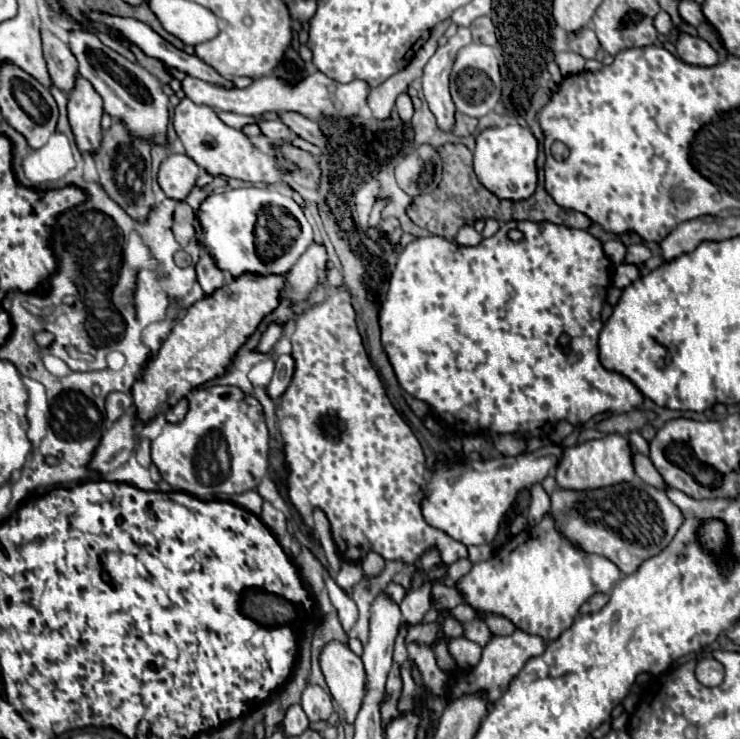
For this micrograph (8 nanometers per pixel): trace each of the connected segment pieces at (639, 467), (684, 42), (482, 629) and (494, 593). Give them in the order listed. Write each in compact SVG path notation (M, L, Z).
M632 449L632 463L634 463L634 469L636 469L636 473L638 473L638 477L642 481L646 481L648 485L654 485L658 489L666 489L668 487L666 481L662 479L662 475L658 473L658 469L652 465L650 457L642 455L638 449Z
M680 35L676 43L676 53L678 53L678 59L696 67L714 67L718 63L716 51L700 37Z
M474 619L470 623L464 623L464 637L478 643L480 647L486 647L492 639L492 631L488 629L488 625L482 619Z
M548 513L538 525L528 527L522 535L500 547L498 555L474 563L470 573L460 577L454 587L472 609L502 615L510 619L516 629L538 635L550 643L574 623L582 603L596 593L610 593L620 575L622 571L610 559L588 553L568 541Z

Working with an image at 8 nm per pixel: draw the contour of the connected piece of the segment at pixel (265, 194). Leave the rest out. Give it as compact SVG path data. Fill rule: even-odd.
M244 187L244 189L228 189L224 193L212 193L200 203L196 217L200 221L200 231L202 231L200 245L214 259L216 267L224 273L230 273L234 279L244 273L254 273L254 275L270 275L272 273L272 275L284 277L290 271L290 267L300 259L300 255L304 255L306 249L312 245L312 227L306 221L302 209L296 205L296 201L278 191L264 189L264 187ZM272 203L284 207L290 215L296 217L296 221L300 223L300 235L292 243L292 247L288 251L284 251L282 257L274 260L260 259L254 251L254 223L256 223L258 213Z

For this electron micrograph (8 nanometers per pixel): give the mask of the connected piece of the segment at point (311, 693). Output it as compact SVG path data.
M308 683L302 693L302 707L310 721L328 719L332 713L332 699L320 685Z

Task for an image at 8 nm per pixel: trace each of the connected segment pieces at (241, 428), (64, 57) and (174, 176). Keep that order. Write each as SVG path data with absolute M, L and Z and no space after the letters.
M232 385L194 389L186 417L176 425L166 423L162 433L152 441L152 461L174 491L188 493L196 499L212 499L212 495L218 493L240 495L256 489L268 469L268 427L260 401L252 393L244 393L240 387Z
M46 29L42 31L42 43L44 43L44 57L48 63L48 73L54 85L68 95L76 87L76 75L78 75L76 57L72 55L66 43L62 43L56 35L52 35Z
M174 153L160 165L158 183L168 199L184 201L196 185L198 171L200 167L188 155Z

